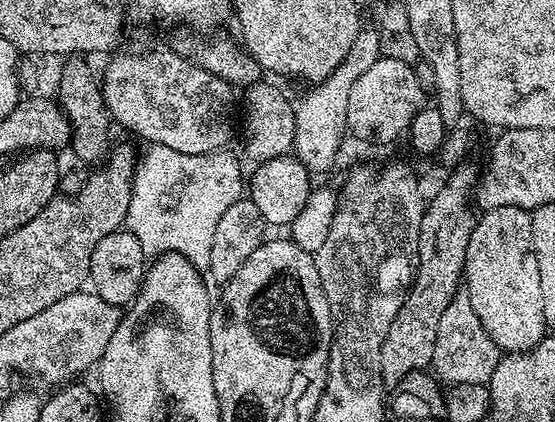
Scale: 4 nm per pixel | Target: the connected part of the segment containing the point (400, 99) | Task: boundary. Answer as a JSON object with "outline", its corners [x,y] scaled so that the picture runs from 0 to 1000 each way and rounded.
{"outline":[[[686,133],[645,190],[638,190],[625,249],[625,306],[658,339],[706,336],[719,318],[721,325],[733,320],[746,275],[768,249],[764,232],[768,216],[753,199],[744,149]]]}

